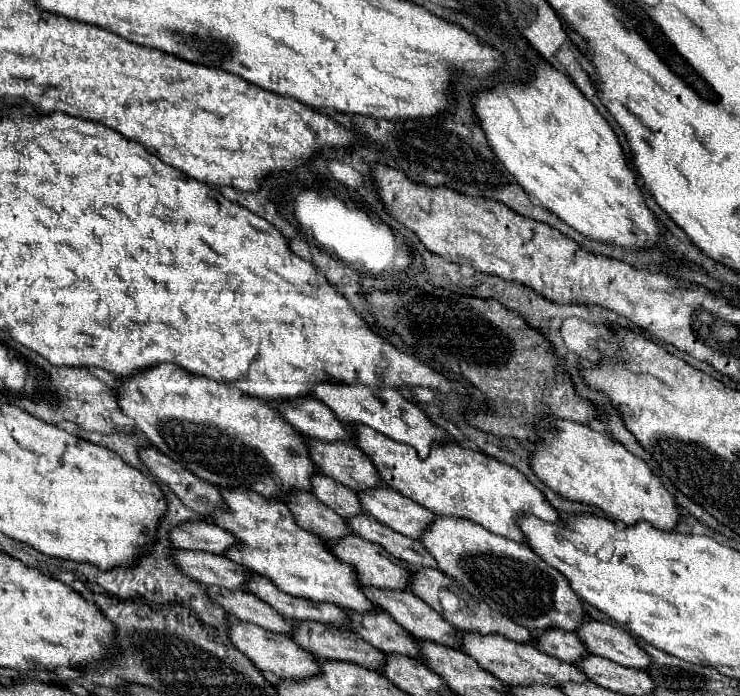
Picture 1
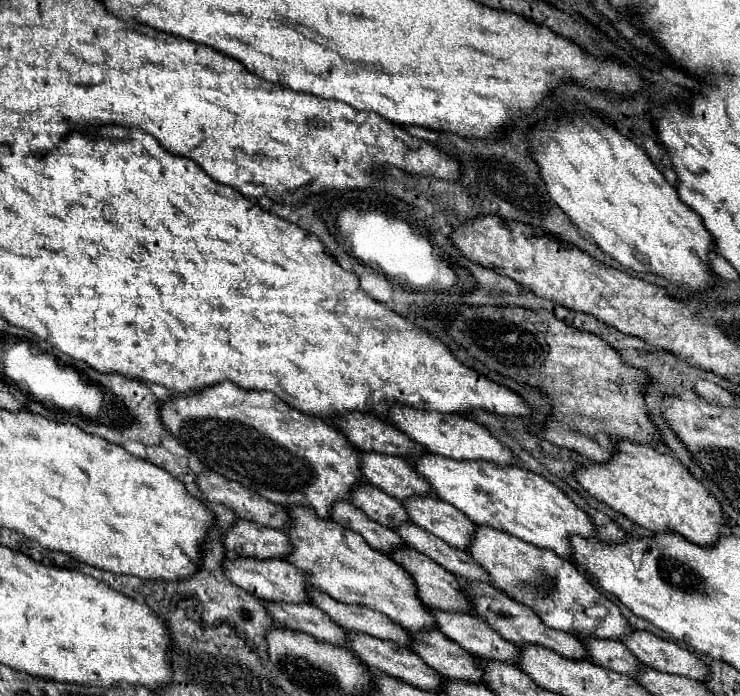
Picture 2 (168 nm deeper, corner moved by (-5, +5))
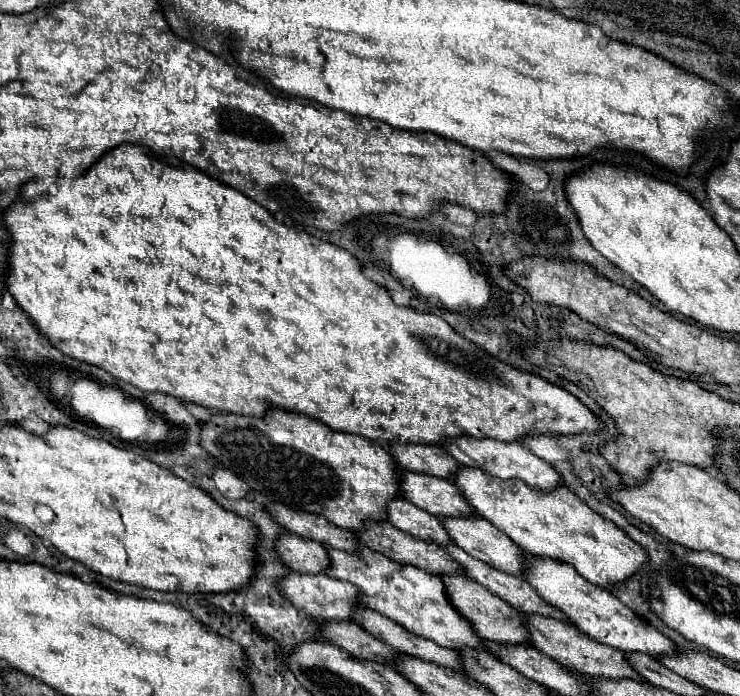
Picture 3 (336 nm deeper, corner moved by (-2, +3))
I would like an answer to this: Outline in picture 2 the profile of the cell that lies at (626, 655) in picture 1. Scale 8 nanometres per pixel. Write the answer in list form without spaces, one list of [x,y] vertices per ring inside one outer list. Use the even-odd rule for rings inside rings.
[[[634,630],[632,634],[624,636],[622,642],[634,652],[634,656],[640,658],[644,666],[650,666],[658,672],[668,674],[680,674],[694,680],[708,680],[708,666],[704,660],[700,660],[694,652],[680,648],[678,644],[658,638],[650,632]]]

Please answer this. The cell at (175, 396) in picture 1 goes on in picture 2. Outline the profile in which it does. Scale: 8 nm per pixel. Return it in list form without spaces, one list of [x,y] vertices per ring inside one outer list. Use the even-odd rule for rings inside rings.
[[[220,382],[190,396],[174,396],[172,400],[164,402],[162,422],[168,432],[190,448],[192,454],[198,456],[210,470],[256,490],[260,496],[276,504],[310,506],[324,520],[330,520],[332,504],[348,500],[352,488],[364,482],[360,470],[360,450],[350,444],[350,440],[338,428],[326,420],[290,408],[272,392],[246,392],[232,382]]]

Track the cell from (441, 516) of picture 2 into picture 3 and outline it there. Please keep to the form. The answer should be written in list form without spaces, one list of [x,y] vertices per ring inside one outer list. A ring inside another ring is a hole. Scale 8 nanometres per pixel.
[[[461,516],[461,518],[441,518],[443,526],[445,526],[445,532],[449,534],[449,538],[453,540],[453,544],[457,544],[459,548],[463,548],[469,556],[489,564],[489,566],[495,566],[497,570],[503,570],[503,572],[509,572],[509,574],[519,574],[523,570],[523,550],[513,544],[511,538],[507,538],[501,530],[497,530],[491,522],[483,520],[483,518],[477,518],[477,516]]]

